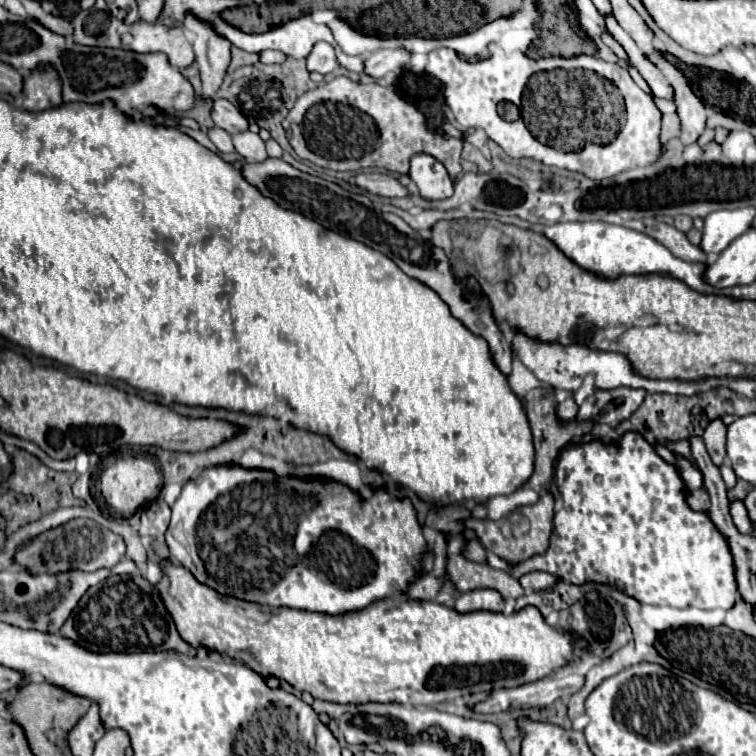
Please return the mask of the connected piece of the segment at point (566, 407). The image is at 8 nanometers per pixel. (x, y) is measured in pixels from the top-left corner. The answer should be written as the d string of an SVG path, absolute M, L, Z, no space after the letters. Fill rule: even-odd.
M568 396L558 406L558 418L560 420L572 420L572 418L576 418L576 412L578 412L578 404L574 402L574 396Z

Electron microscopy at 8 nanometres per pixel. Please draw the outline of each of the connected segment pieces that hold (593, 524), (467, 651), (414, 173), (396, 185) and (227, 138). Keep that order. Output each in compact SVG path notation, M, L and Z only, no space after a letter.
M626 432L616 444L602 444L600 440L590 440L584 444L572 444L560 450L556 464L554 464L554 474L556 474L556 482L558 482L558 490L562 496L562 508L556 512L554 516L554 534L550 540L550 548L546 554L542 556L532 556L530 560L526 560L524 564L518 564L516 568L510 566L510 572L514 578L522 578L524 574L530 572L548 572L554 574L558 580L564 578L564 582L570 584L588 584L588 582L596 582L596 584L608 584L612 588L622 590L624 594L636 598L642 604L656 604L656 606L672 606L672 608L700 608L700 610L730 610L736 604L738 598L738 584L736 584L736 566L734 566L734 556L730 552L728 540L726 536L714 526L714 522L710 520L710 516L706 512L696 512L688 506L686 502L686 484L680 478L680 474L676 472L676 468L672 464L668 464L664 458L660 458L656 454L656 450L646 442L646 438L640 432Z
M164 560L162 562L162 578L158 582L158 594L166 606L166 610L170 612L174 624L176 624L176 630L178 634L182 636L184 642L188 642L190 646L198 648L198 646L204 646L208 650L216 650L220 654L226 654L230 658L240 658L248 668L252 668L254 672L258 672L262 678L268 678L268 676L276 676L280 680L286 680L290 686L294 686L296 690L306 690L310 692L314 698L320 698L320 700L328 700L328 702L338 702L338 704L368 704L368 702L396 702L396 704L412 704L412 706L432 706L432 704L438 704L438 702L444 702L444 700L454 700L458 696L464 696L464 694L472 694L476 690L498 690L498 688L512 688L512 686L520 686L520 684L526 684L530 680L540 680L544 676L550 676L552 674L552 668L562 668L566 666L566 662L572 660L572 654L576 648L584 648L584 640L580 640L578 636L572 636L572 634L564 634L564 632L558 632L554 628L550 628L544 618L540 616L540 612L532 606L528 608L522 608L520 612L514 612L510 616L504 616L504 614L496 614L496 612L468 612L468 614L460 614L456 610L450 610L442 604L436 604L436 602L422 602L422 600L408 600L408 598L384 598L384 600L376 600L372 602L368 608L364 610L356 610L356 612L344 612L344 614L338 614L338 616L330 616L330 614L320 614L320 612L306 612L306 610L294 610L294 608L270 608L270 606L264 606L264 604L252 604L252 602L246 602L246 600L238 600L238 598L232 598L232 596L224 596L224 594L218 594L216 590L212 590L210 586L206 584L200 584L184 566L178 566L170 560Z
M430 154L412 156L408 176L424 200L444 200L452 196L452 180L444 164Z
M356 174L354 176L354 184L362 190L368 190L370 194L376 194L376 196L406 196L410 190L404 188L396 178L388 176L388 174Z
M212 126L212 128L208 130L208 136L210 136L210 140L214 142L214 146L216 146L222 154L232 154L232 152L234 152L232 136L230 136L226 130L222 130L222 128L218 128L218 126Z

